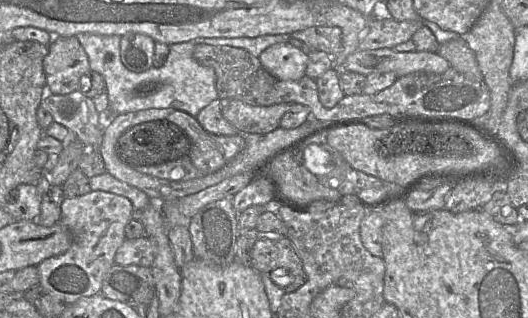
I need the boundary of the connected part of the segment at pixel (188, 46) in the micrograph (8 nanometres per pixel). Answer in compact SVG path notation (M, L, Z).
M79 33L76 37L88 56L90 69L104 78L108 96L107 116L152 108L173 108L196 117L204 107L219 98L214 69L200 65L193 56L193 51L198 45L197 39L169 45L169 55L163 66L153 66L145 72L136 73L127 69L122 63L121 36Z

